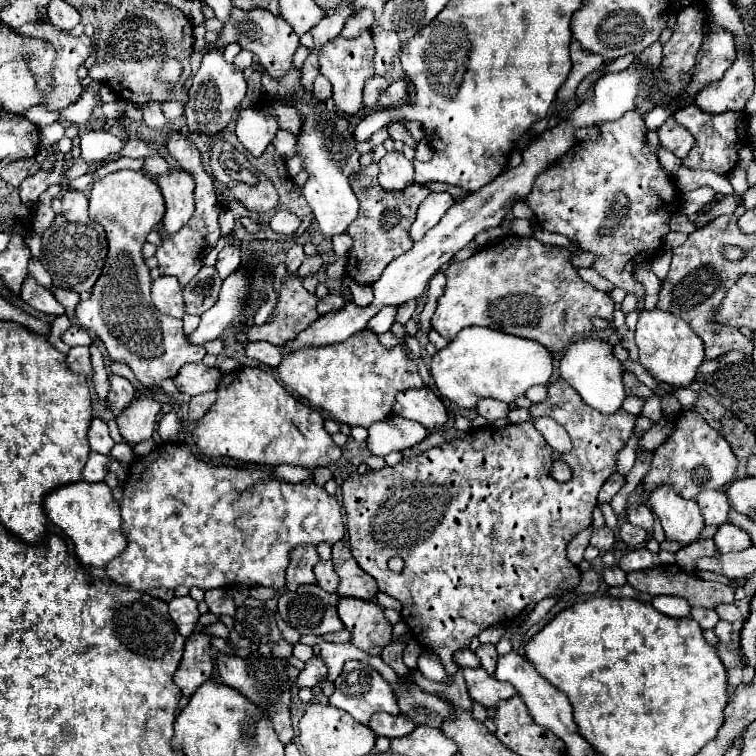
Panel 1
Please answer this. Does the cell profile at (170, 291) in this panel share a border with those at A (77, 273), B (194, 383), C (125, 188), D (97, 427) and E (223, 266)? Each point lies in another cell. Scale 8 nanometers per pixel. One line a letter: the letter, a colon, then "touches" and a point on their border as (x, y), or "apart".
A: apart
B: apart
C: touches (157, 309)
D: apart
E: apart

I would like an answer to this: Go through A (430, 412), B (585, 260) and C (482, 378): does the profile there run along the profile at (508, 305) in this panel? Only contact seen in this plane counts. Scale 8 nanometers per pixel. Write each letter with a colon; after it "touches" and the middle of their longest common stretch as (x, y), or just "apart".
A: apart
B: touches (570, 261)
C: touches (504, 332)

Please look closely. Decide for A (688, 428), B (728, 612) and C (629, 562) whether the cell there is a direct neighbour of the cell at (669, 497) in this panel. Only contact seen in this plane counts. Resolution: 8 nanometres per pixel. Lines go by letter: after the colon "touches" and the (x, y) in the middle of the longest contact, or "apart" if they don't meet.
A: touches (674, 489)
B: apart
C: apart

